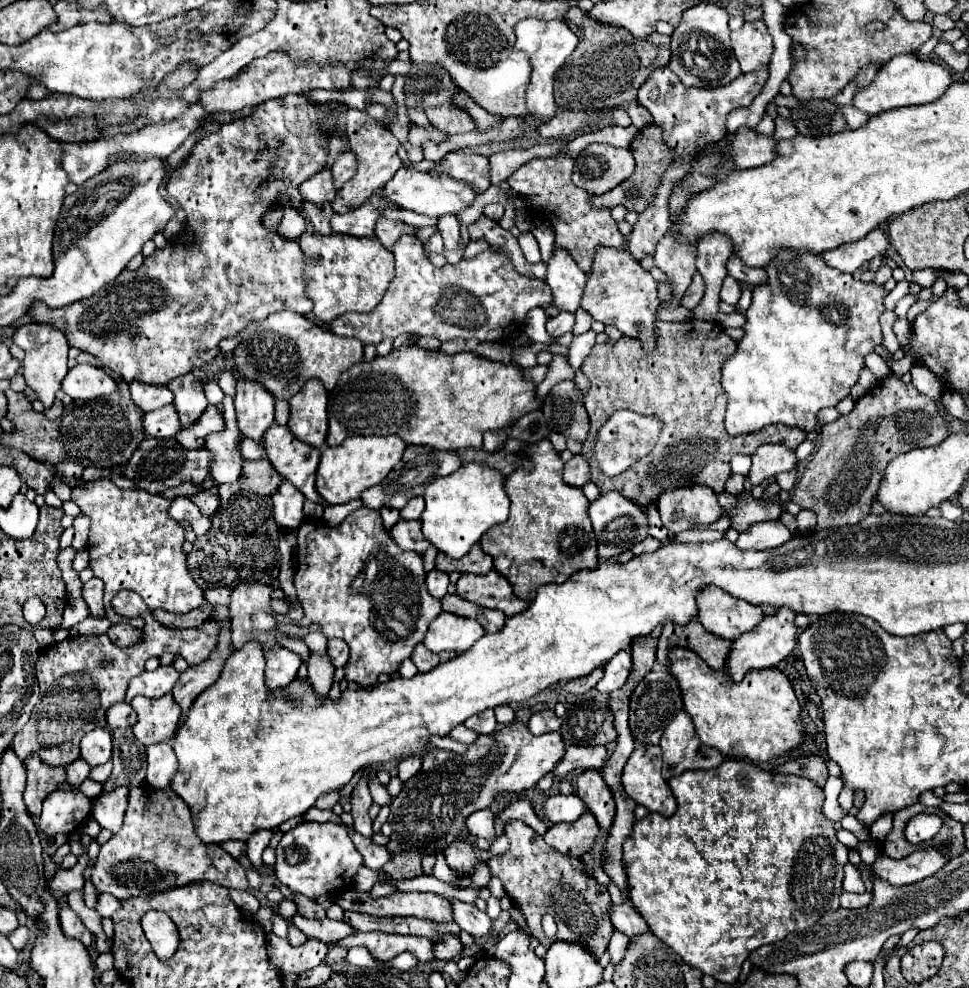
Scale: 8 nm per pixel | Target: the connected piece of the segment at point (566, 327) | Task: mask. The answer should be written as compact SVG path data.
M560 312L558 316L554 316L546 322L546 330L552 338L558 338L566 332L572 332L572 326L574 326L574 314L566 314L566 312Z

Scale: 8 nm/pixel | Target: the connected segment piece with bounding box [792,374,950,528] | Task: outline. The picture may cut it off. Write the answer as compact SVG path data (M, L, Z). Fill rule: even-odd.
M890 374L878 380L862 398L858 398L850 414L840 416L836 422L826 424L820 430L822 444L816 456L812 456L812 460L808 462L808 470L802 474L802 480L798 482L798 486L794 486L792 502L800 504L802 508L814 510L818 516L818 528L858 524L862 518L870 514L870 502L878 494L886 464L898 454L904 454L912 448L938 446L938 442L942 442L948 434L950 434L950 424L938 412L936 402L930 396L920 394L912 384L904 384L900 376Z

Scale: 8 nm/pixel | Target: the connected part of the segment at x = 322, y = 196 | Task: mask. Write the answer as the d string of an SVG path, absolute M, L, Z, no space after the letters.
M322 168L320 172L316 172L308 180L304 180L300 184L300 194L302 194L302 200L314 202L314 204L332 202L336 196L336 188L334 188L330 168Z

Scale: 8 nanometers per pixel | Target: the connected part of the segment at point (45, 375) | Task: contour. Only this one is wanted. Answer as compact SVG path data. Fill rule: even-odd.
M24 324L20 328L16 328L16 332L12 334L12 342L16 346L20 346L26 352L26 358L22 360L22 374L26 384L38 392L40 402L44 406L50 406L54 402L54 394L60 390L62 378L68 372L66 360L68 360L68 342L64 332L60 332L54 326L48 324Z

